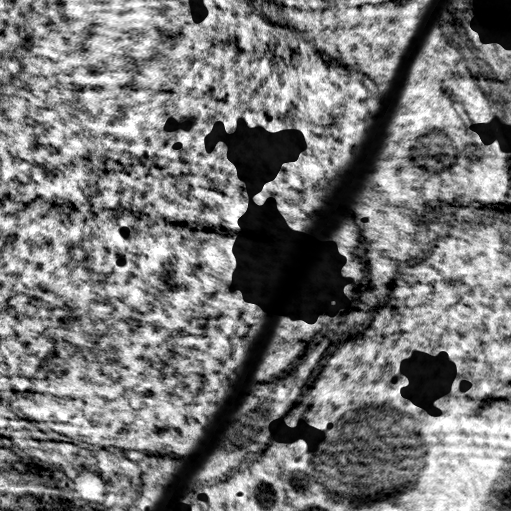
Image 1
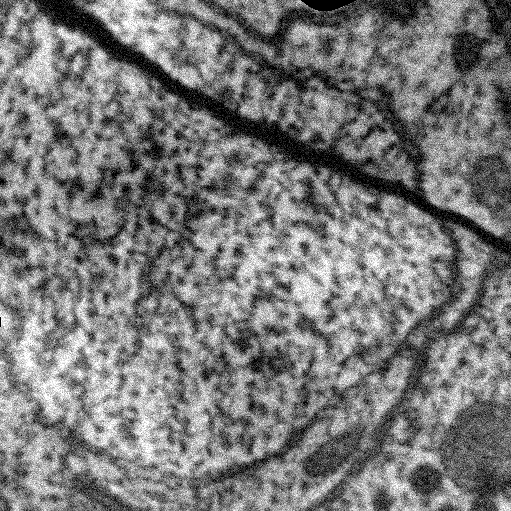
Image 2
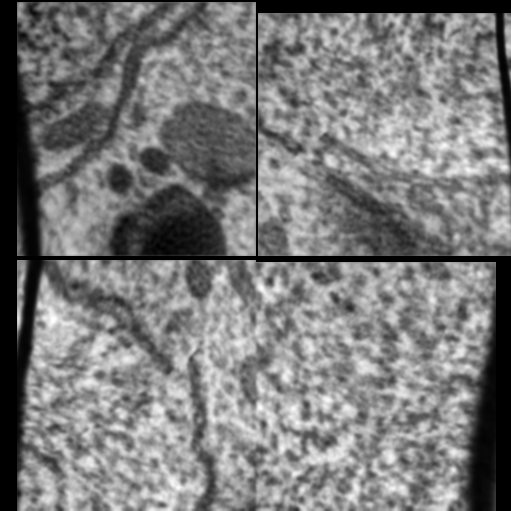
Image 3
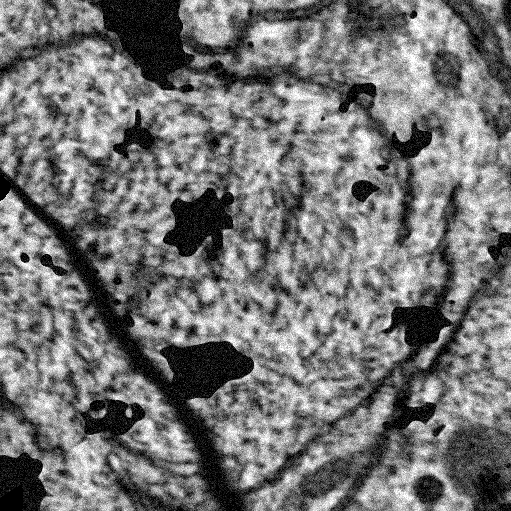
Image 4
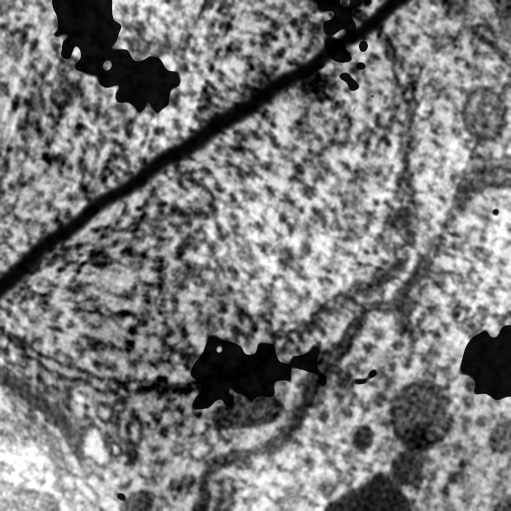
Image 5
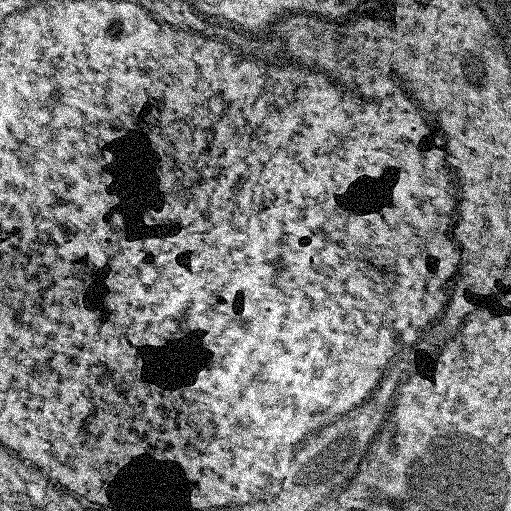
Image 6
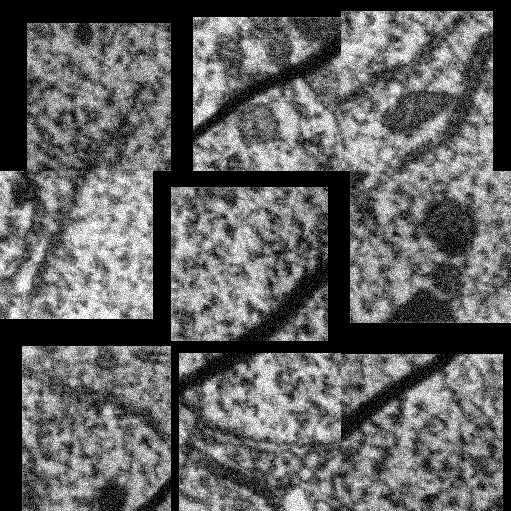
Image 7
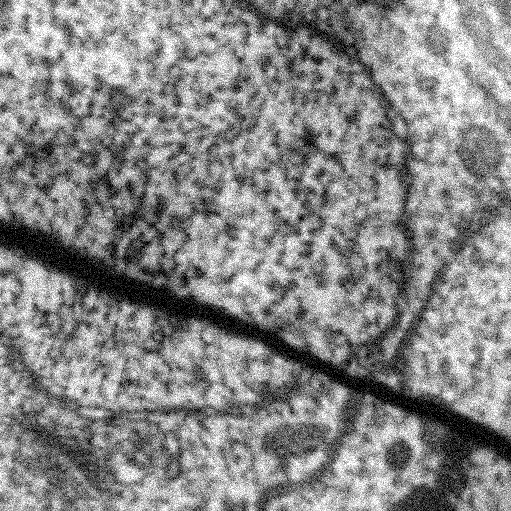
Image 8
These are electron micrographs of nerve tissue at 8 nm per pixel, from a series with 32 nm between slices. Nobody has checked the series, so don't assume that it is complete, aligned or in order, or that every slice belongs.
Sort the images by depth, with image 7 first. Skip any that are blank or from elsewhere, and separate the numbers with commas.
7, 5, 8, 4, 2, 3, 1, 6

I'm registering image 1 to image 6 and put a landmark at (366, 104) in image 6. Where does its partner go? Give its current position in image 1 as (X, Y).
(349, 74)

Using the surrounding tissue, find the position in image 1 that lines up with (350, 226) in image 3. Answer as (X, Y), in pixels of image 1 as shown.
(17, 481)

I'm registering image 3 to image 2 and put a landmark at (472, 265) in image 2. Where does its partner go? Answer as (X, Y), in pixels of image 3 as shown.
(220, 509)

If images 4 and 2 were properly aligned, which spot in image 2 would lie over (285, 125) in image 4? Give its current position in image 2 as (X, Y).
(307, 133)

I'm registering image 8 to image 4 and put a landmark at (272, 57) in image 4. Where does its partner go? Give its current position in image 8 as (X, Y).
(300, 2)

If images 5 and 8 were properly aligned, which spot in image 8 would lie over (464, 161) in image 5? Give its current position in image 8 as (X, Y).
(464, 201)

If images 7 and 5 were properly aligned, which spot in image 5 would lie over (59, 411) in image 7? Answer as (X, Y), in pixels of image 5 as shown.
(302, 16)

